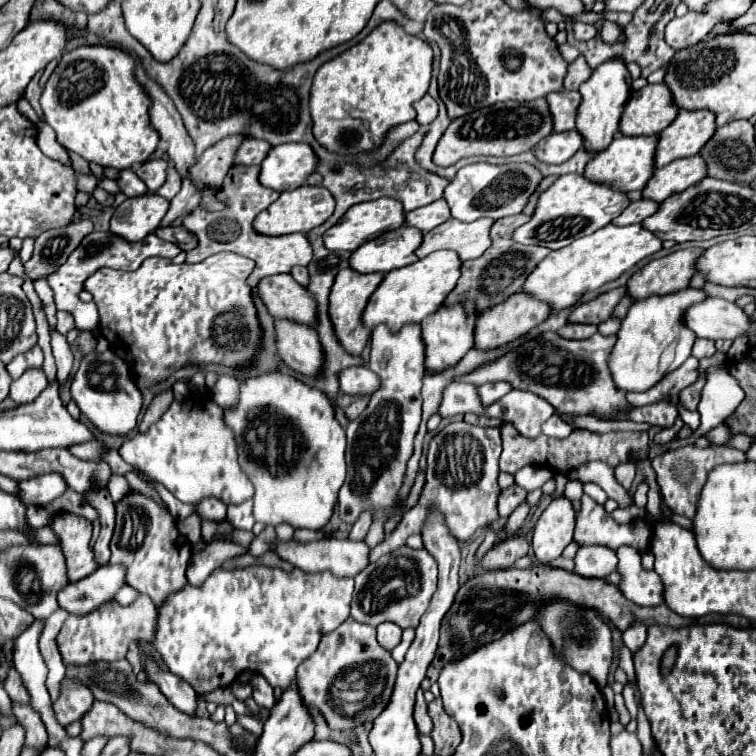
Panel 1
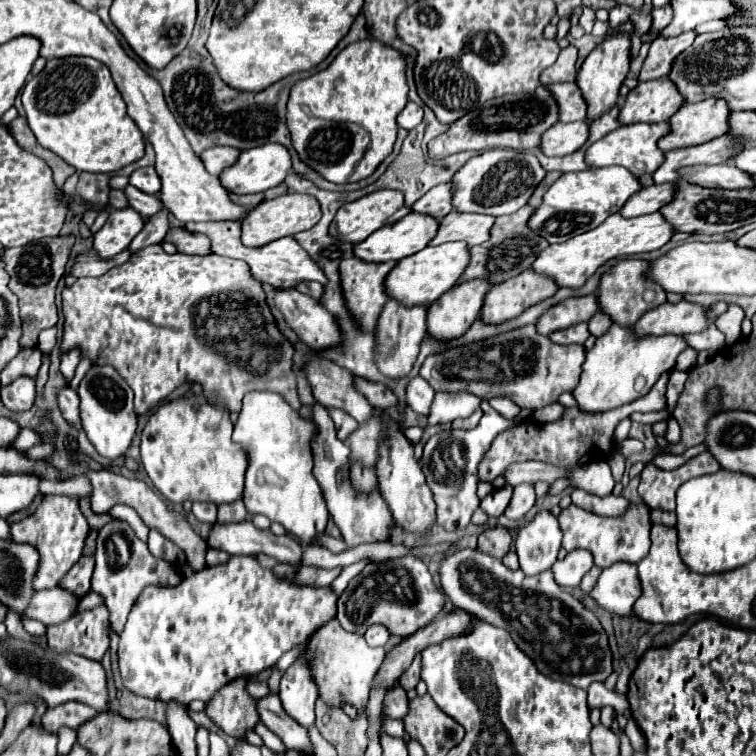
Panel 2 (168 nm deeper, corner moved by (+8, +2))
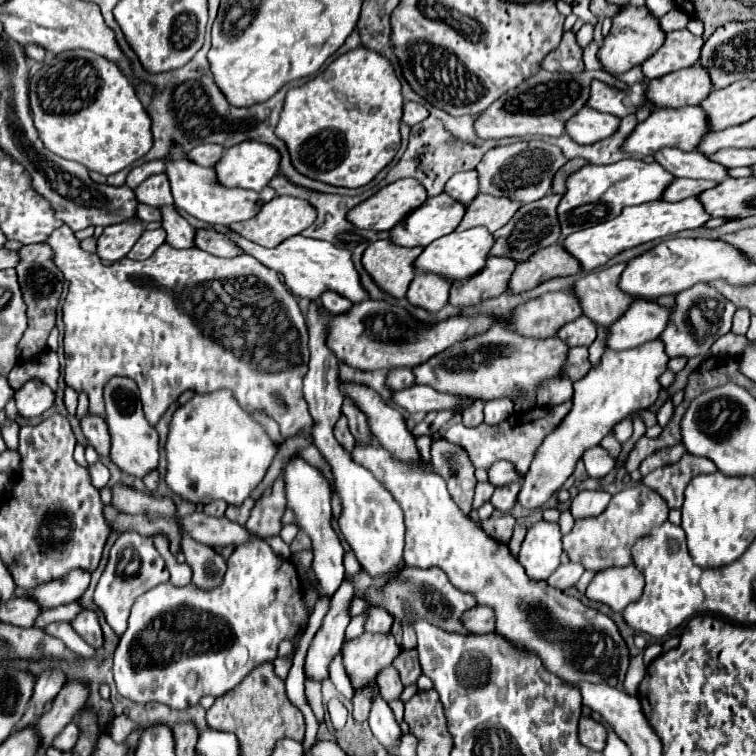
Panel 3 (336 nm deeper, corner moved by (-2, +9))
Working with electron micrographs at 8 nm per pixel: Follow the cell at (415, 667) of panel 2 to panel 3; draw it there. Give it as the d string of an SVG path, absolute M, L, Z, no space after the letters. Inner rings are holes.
M416 648L408 650L408 652L402 652L396 660L394 660L394 666L396 670L400 672L400 678L402 678L402 684L404 686L410 686L410 684L416 684L416 680L420 678L422 674L422 668L418 664L418 652Z

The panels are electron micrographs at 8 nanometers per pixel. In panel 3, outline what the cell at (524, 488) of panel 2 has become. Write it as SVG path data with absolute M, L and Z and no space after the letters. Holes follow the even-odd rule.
M652 340L650 344L642 344L638 348L630 348L626 352L610 352L604 350L600 362L590 368L590 372L574 382L574 406L570 414L560 422L560 426L548 434L542 446L532 460L530 470L524 476L522 490L518 494L520 506L534 510L540 508L550 496L566 482L572 474L576 460L592 446L598 446L600 440L610 434L612 426L618 424L622 418L630 416L634 410L648 408L654 404L660 392L660 374L668 370L668 356L662 348L660 340Z

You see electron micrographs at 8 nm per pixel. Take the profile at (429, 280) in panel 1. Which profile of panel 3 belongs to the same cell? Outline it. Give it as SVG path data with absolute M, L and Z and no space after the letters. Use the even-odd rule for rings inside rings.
M476 226L476 228L464 230L464 232L452 232L444 238L434 240L432 244L428 244L422 250L422 254L416 258L414 266L422 274L430 272L430 274L438 274L448 280L464 280L464 278L478 274L484 268L484 262L488 258L488 250L492 248L492 244L494 244L494 238L484 226Z

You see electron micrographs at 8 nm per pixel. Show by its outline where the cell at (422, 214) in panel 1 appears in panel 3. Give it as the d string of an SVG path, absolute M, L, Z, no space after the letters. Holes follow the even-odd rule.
M476 170L454 174L454 176L446 182L444 192L446 192L450 198L454 198L456 202L460 202L460 204L472 202L472 200L476 198L476 194L478 194L478 174L476 174Z

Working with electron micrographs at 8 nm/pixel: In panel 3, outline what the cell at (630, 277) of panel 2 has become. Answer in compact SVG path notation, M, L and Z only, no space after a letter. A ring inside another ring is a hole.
M620 262L600 272L590 272L574 284L584 314L598 326L614 324L614 320L618 320L618 316L634 302L634 296L626 296L626 292L618 288L624 268L626 264Z

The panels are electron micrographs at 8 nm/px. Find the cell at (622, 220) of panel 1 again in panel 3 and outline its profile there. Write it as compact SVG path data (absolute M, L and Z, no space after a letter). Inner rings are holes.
M674 178L670 182L670 188L666 188L666 192L662 194L662 200L678 202L678 200L684 200L684 198L690 198L690 196L698 196L700 192L704 192L708 188L714 188L714 186L716 186L716 182L710 182L710 180Z

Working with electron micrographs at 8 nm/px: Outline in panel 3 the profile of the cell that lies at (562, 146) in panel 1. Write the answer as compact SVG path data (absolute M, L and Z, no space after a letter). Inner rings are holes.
M584 106L566 122L566 134L576 144L594 144L602 138L608 138L618 128L618 122L620 122L618 116L602 114Z

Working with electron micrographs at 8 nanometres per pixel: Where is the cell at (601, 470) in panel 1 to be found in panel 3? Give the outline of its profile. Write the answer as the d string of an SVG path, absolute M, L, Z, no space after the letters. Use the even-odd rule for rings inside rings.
M500 460L496 462L490 470L490 482L494 486L506 486L510 482L522 482L522 476L518 476L518 472L514 472L514 464L510 464L508 460Z

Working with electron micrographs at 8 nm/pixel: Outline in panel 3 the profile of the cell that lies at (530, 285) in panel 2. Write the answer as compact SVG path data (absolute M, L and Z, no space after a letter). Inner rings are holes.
M554 244L550 248L538 250L534 256L530 256L530 260L520 262L508 282L508 290L514 294L526 292L546 280L572 276L578 272L580 272L578 260L574 260L566 250L562 250L560 244Z

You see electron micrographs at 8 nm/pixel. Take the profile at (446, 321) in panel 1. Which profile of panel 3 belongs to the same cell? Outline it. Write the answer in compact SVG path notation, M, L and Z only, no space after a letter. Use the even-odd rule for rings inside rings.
M488 258L484 270L466 280L452 282L450 304L462 308L466 304L480 304L482 300L500 296L508 286L514 266L516 262L510 258Z

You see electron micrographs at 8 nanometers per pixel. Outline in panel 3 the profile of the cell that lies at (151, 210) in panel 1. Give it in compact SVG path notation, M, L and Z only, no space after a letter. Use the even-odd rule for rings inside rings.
M126 220L126 224L112 224L110 228L104 228L102 236L98 238L98 256L110 262L116 262L124 258L132 246L138 242L138 236L144 232L144 222L138 220Z

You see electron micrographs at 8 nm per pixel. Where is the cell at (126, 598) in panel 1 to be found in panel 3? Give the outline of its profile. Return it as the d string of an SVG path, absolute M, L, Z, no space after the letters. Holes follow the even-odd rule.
M74 602L74 604L62 604L62 608L50 608L50 612L44 612L44 614L36 620L36 626L38 626L38 628L44 628L46 624L56 622L56 620L70 622L74 616L78 616L80 610L82 610L80 602Z

